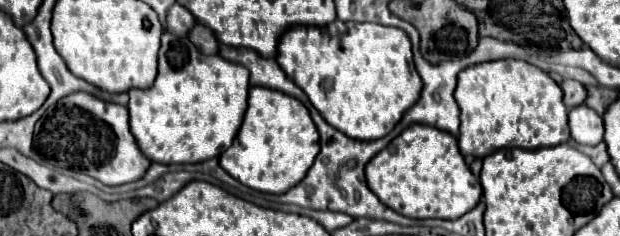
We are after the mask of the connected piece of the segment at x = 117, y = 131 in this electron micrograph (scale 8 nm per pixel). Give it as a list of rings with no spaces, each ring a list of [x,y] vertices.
[[[75,92],[75,94],[61,98],[57,102],[57,106],[51,108],[35,124],[35,148],[37,148],[43,164],[47,164],[49,168],[73,168],[77,172],[83,172],[83,174],[89,174],[89,176],[101,180],[103,184],[109,184],[109,186],[139,180],[151,164],[151,160],[147,160],[143,156],[143,152],[139,152],[139,146],[135,144],[135,138],[131,136],[127,108],[119,106],[119,104],[103,102],[101,98],[97,98],[89,92]]]

